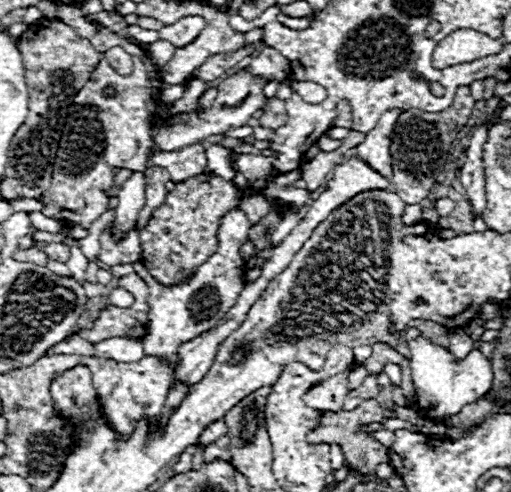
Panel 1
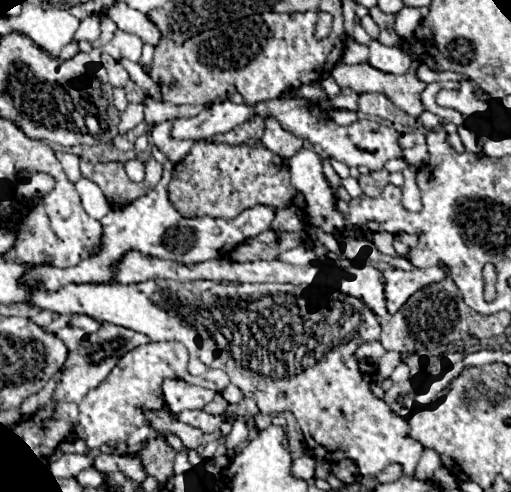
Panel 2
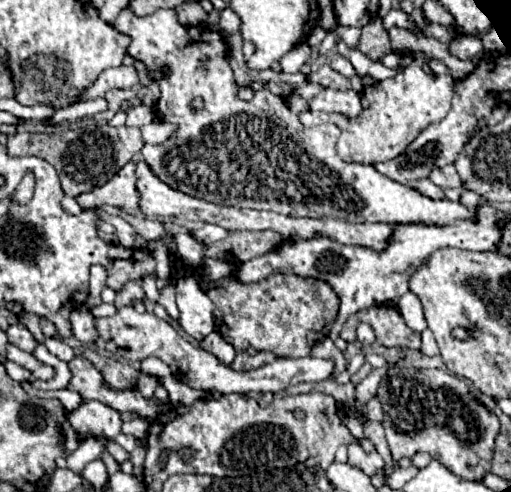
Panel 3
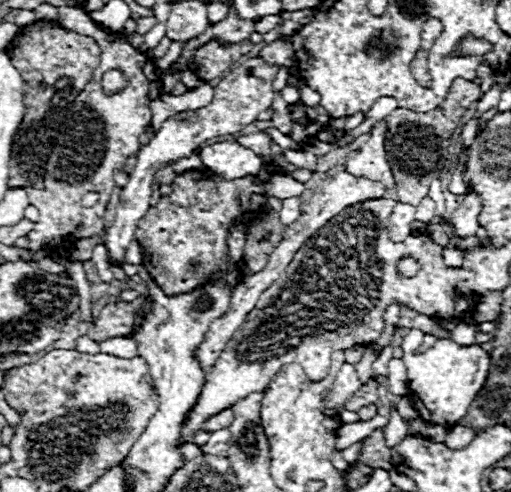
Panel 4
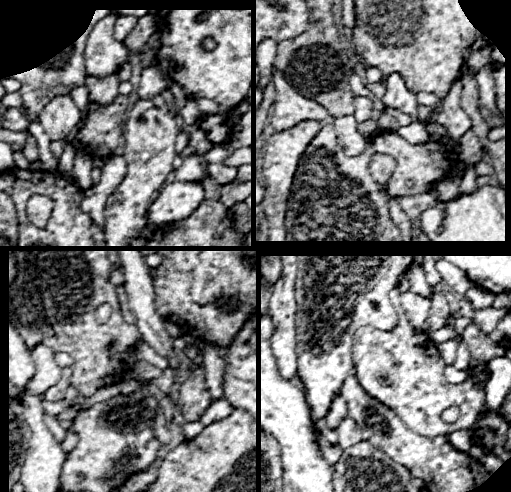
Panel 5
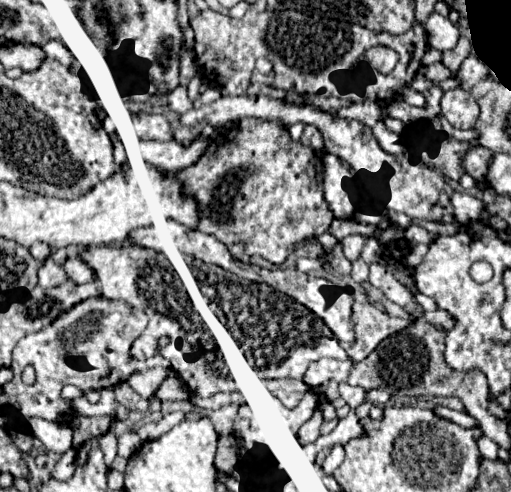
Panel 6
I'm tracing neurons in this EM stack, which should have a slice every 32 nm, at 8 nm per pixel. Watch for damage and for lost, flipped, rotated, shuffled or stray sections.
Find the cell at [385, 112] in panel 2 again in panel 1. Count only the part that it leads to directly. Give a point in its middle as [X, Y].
[212, 68]

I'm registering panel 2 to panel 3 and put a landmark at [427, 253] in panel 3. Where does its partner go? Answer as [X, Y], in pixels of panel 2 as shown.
[84, 258]

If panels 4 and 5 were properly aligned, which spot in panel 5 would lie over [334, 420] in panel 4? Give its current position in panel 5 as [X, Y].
[428, 347]

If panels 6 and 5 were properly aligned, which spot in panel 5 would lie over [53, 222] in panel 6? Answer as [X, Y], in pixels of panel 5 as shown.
[305, 451]

